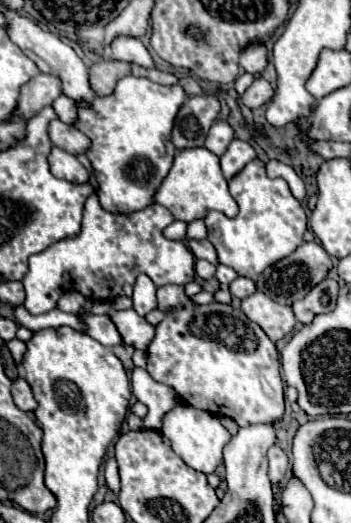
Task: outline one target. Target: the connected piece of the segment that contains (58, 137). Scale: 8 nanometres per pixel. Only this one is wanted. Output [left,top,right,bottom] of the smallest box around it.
[48,118,90,154]

